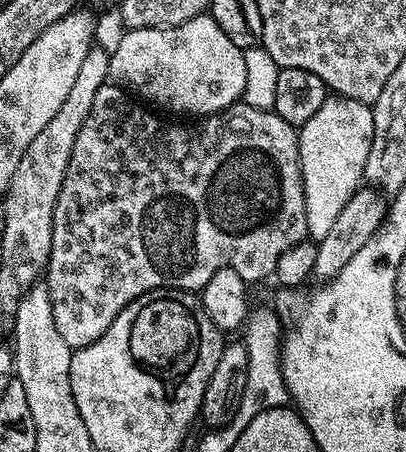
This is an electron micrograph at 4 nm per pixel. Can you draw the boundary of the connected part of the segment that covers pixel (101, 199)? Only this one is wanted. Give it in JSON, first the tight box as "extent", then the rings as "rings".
{"extent":[44,81,307,349],"rings":[[[114,81],[106,82],[100,89],[100,93],[96,93],[96,101],[92,101],[92,109],[84,125],[80,125],[76,145],[72,145],[72,157],[68,161],[64,185],[60,185],[60,197],[56,197],[52,249],[44,283],[50,288],[52,317],[56,321],[56,329],[60,329],[60,337],[64,337],[64,341],[68,341],[72,349],[92,345],[92,341],[96,341],[106,332],[108,325],[116,321],[116,317],[127,305],[136,301],[136,297],[155,291],[157,287],[179,287],[181,291],[198,293],[204,285],[208,285],[216,269],[225,267],[236,269],[236,273],[244,277],[247,285],[254,285],[261,279],[271,278],[280,257],[284,257],[286,250],[307,238],[304,185],[298,156],[298,131],[295,124],[284,121],[274,110],[256,109],[245,101],[236,102],[214,115],[199,118],[194,122],[174,121],[178,123],[166,124],[164,120],[157,119],[153,115],[155,114],[153,110],[147,109],[141,102],[138,104],[133,101],[138,102]]]}

